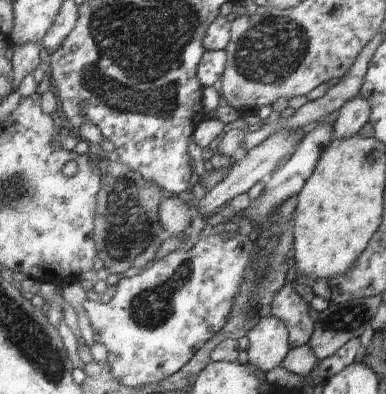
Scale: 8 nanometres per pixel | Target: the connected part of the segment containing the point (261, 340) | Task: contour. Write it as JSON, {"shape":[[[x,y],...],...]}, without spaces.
{"shape":[[[270,314],[258,320],[246,337],[247,360],[263,373],[279,366],[290,349],[284,323]]]}

